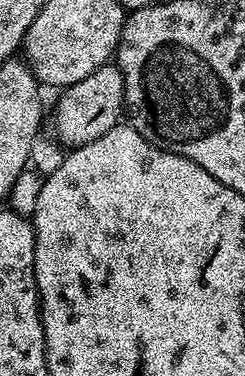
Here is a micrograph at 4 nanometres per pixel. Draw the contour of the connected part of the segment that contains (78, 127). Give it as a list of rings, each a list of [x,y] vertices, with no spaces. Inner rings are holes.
[[[114,62],[101,65],[97,70],[93,70],[93,74],[89,74],[89,78],[81,78],[81,82],[62,89],[58,93],[59,101],[55,104],[54,139],[58,140],[64,149],[70,150],[93,142],[93,138],[101,138],[105,130],[120,123],[125,112],[124,94],[125,78],[119,65]]]

